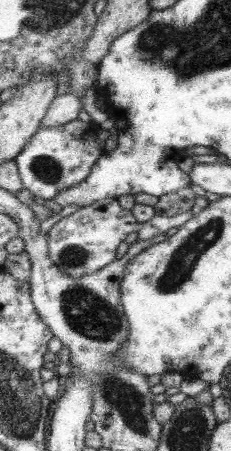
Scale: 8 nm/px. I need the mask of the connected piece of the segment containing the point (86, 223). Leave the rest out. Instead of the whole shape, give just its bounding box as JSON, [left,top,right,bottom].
[48,199,139,277]

